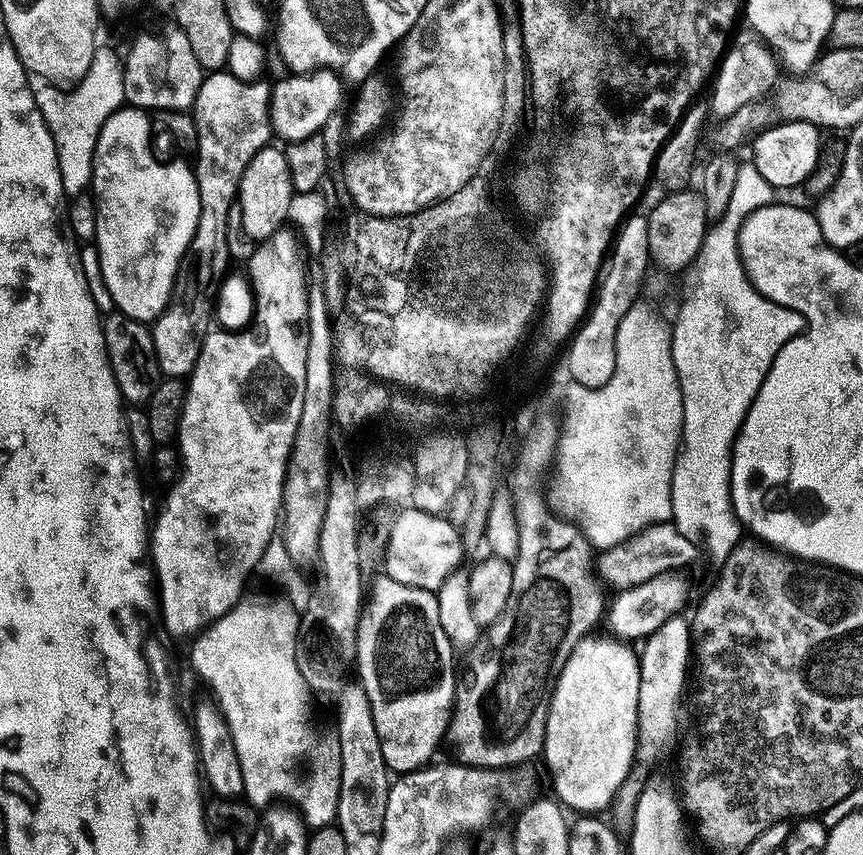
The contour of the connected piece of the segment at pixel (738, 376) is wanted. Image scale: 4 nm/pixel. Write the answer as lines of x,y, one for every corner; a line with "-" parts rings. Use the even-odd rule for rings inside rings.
751,162
741,163
738,182
734,182
730,202
709,227
696,254
688,297
680,304
676,325
671,325
670,328
672,364
676,367
676,381
680,383
684,411
680,450
676,453
672,475
671,523
676,525
682,538
690,538
690,542
694,542
701,553
709,552
716,562
723,562
742,540
742,525
736,511
732,509
732,446
736,442
736,435
740,432
748,408
758,394
778,350
782,350
786,342
803,332
805,326
800,313
766,298
752,285
744,263
740,260
740,228
744,219
754,210
773,203
772,195
772,184
766,182
762,174
758,174
756,165

